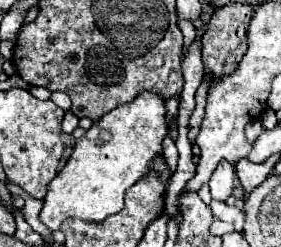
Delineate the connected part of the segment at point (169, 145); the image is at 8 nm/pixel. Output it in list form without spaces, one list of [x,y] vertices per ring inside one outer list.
[[[167,133],[165,139],[163,139],[163,155],[165,155],[165,159],[167,159],[169,167],[171,167],[171,173],[173,173],[175,167],[177,167],[177,157],[179,157],[179,153],[177,153],[177,147],[175,147],[175,141],[173,141],[171,133]]]

